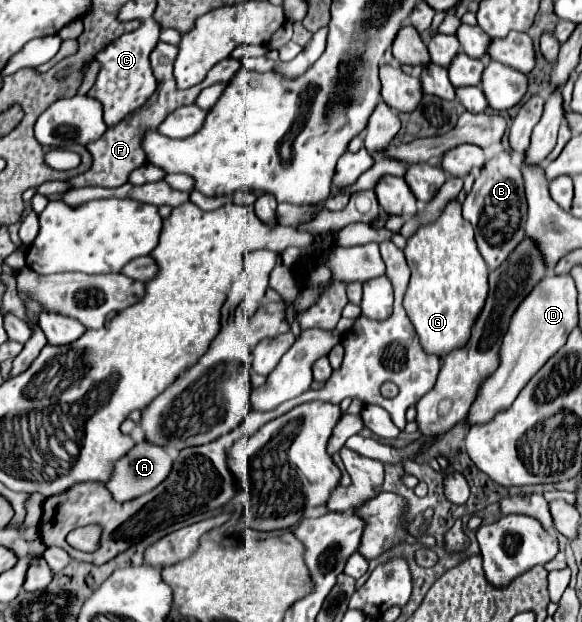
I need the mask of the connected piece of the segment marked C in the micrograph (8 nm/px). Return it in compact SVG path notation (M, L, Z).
M146 18L138 30L114 40L106 50L102 50L96 56L96 60L102 64L102 70L96 78L94 88L88 92L88 96L102 102L104 122L108 128L116 126L128 114L142 108L144 102L154 94L156 78L152 74L148 58L150 58L150 52L154 50L154 46L158 44L158 36L160 36L160 26L152 18Z

